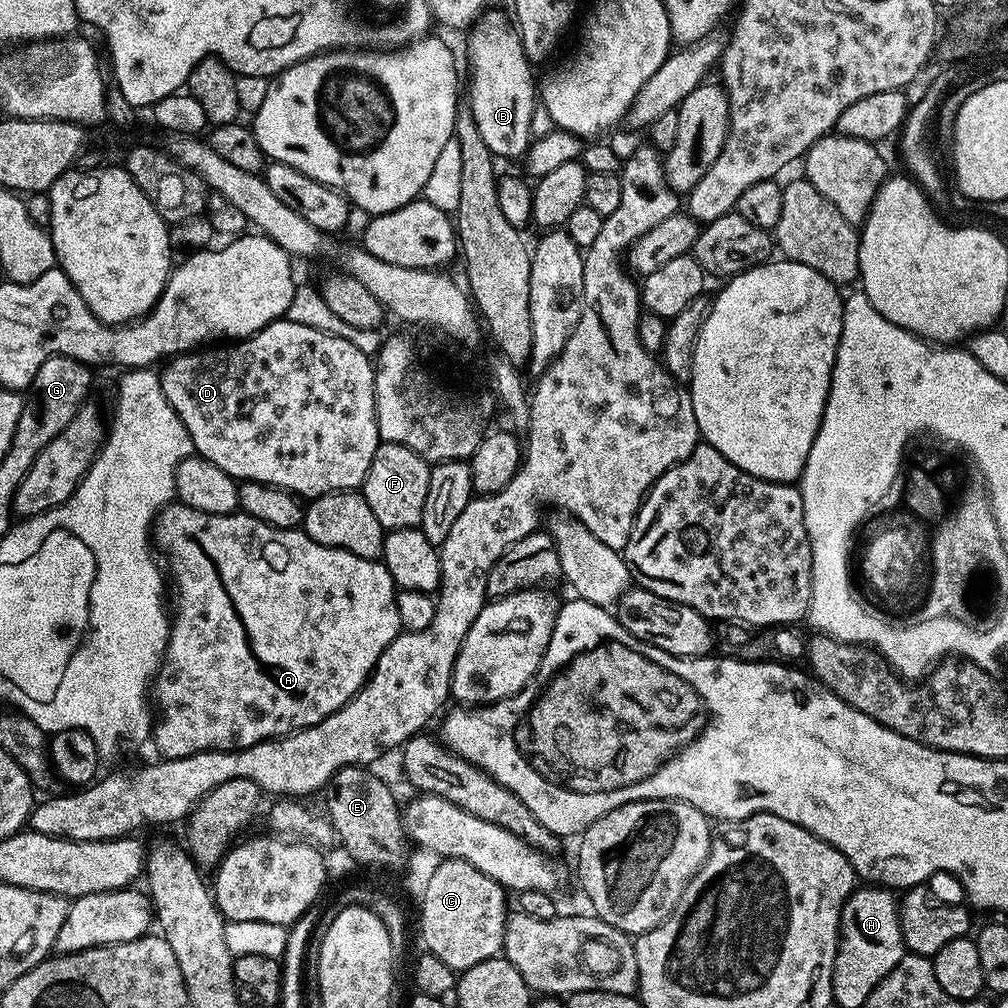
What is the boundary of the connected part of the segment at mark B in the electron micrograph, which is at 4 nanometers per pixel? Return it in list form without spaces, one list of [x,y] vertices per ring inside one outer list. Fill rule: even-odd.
[[[489,10],[480,13],[466,35],[468,68],[472,71],[466,104],[472,110],[474,122],[493,157],[505,156],[508,160],[523,157],[534,139],[532,115],[536,108],[538,112],[538,84],[535,79],[532,81],[533,65],[524,53],[519,31],[500,10]]]

